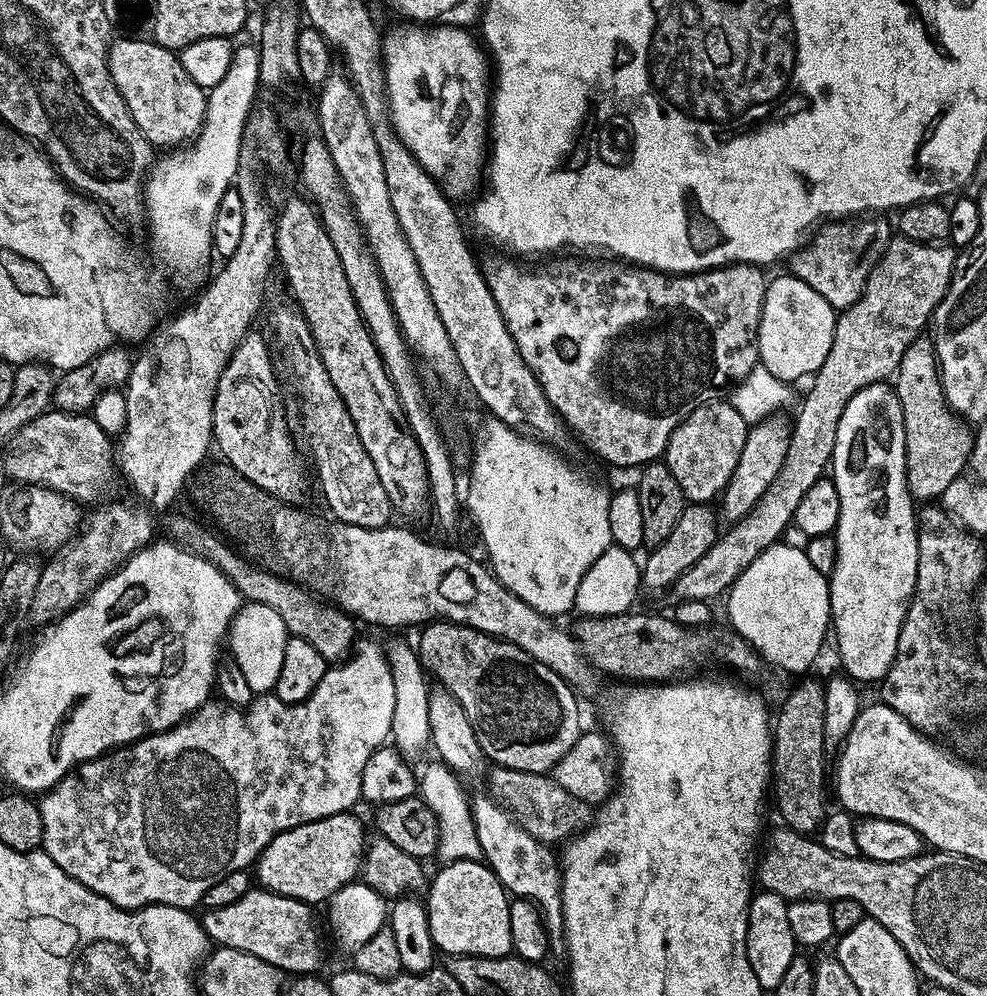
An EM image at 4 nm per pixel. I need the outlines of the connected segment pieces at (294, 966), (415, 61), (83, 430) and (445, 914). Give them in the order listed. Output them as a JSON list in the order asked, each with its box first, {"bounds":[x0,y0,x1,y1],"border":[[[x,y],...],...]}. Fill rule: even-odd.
[{"bounds":[202,890,324,976],"border":[[[253,890],[246,898],[234,902],[234,906],[205,911],[202,927],[213,945],[244,951],[262,963],[279,968],[284,974],[292,972],[296,976],[306,976],[319,973],[324,960],[324,948],[320,945],[320,932],[312,912],[315,911],[311,904],[273,892]]]},{"bounds":[382,22,490,202],"border":[[[416,22],[402,24],[382,40],[382,71],[390,120],[392,116],[395,135],[415,156],[421,168],[443,188],[445,196],[459,202],[463,196],[470,195],[479,186],[480,179],[486,176],[486,153],[490,148],[490,60],[485,49],[476,45],[471,31],[421,26]]]},{"bounds":[4,413,120,506],"border":[[[44,413],[22,429],[11,448],[13,452],[4,464],[8,477],[15,478],[18,482],[24,482],[23,485],[26,486],[54,489],[55,492],[69,496],[76,503],[84,506],[94,504],[104,499],[107,494],[114,493],[118,488],[118,482],[120,483],[118,458],[113,439],[89,415]]]},{"bounds":[426,861,513,960],"border":[[[458,861],[441,868],[426,892],[429,924],[437,949],[441,953],[453,952],[456,958],[479,956],[501,960],[503,956],[513,955],[510,934],[512,900],[487,863]],[[444,919],[452,921],[444,925]]]}]

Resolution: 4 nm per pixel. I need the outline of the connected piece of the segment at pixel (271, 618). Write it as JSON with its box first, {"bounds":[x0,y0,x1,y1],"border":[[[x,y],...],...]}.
{"bounds":[230,603,290,696],"border":[[[245,603],[240,611],[236,613],[236,618],[232,622],[230,629],[230,644],[232,640],[231,659],[241,668],[245,680],[249,682],[250,690],[256,696],[266,696],[276,691],[278,674],[282,674],[282,662],[286,658],[286,646],[290,635],[286,624],[280,620],[277,610],[271,609],[264,604]]]}

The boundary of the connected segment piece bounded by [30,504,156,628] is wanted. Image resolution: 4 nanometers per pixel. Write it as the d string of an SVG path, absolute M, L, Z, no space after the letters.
M112 504L98 511L81 536L52 564L43 567L30 611L31 623L47 627L80 607L98 585L113 576L154 541L154 524L140 508Z

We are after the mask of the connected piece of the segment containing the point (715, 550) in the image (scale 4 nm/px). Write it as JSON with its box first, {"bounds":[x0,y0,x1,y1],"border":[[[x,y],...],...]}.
{"bounds":[666,238,958,608],"border":[[[903,238],[893,239],[888,245],[888,253],[880,259],[871,278],[868,279],[866,290],[862,298],[853,308],[841,311],[836,321],[836,333],[834,334],[834,346],[830,350],[830,358],[822,366],[822,370],[814,377],[816,385],[812,393],[804,400],[804,409],[800,417],[794,420],[791,429],[789,452],[786,454],[785,465],[766,492],[758,502],[751,516],[735,526],[729,527],[729,532],[719,537],[716,544],[700,562],[690,569],[684,576],[671,587],[666,602],[673,608],[687,602],[712,602],[715,596],[723,597],[729,591],[740,575],[767,549],[785,539],[784,531],[793,527],[798,506],[802,506],[802,498],[806,498],[810,486],[814,486],[819,480],[825,479],[832,463],[834,446],[838,434],[838,422],[842,420],[842,414],[850,398],[862,390],[866,390],[875,384],[891,381],[899,373],[902,366],[902,358],[906,358],[906,350],[914,346],[916,340],[925,335],[924,327],[933,323],[940,303],[948,296],[952,285],[952,275],[958,267],[958,256],[951,247],[940,244],[915,244],[913,240]]]}

